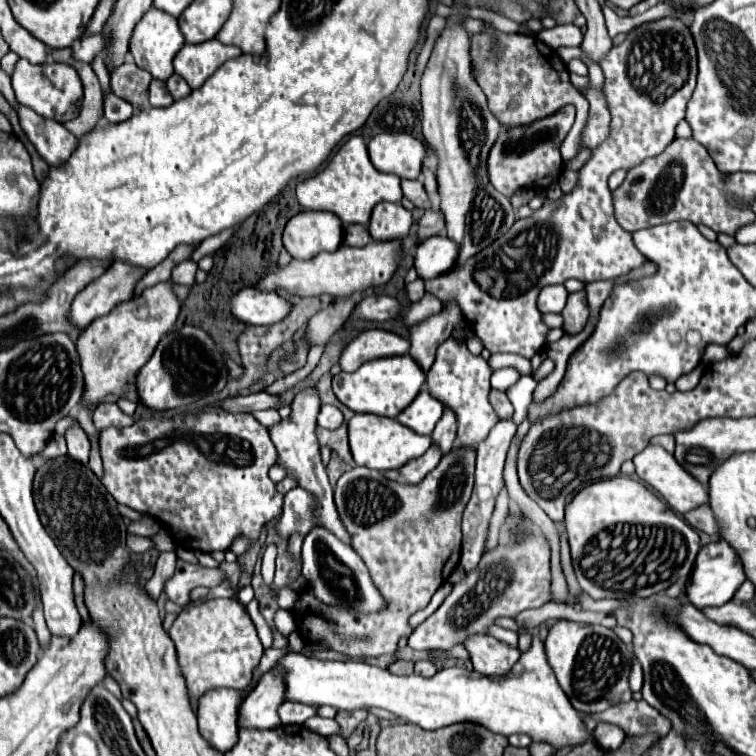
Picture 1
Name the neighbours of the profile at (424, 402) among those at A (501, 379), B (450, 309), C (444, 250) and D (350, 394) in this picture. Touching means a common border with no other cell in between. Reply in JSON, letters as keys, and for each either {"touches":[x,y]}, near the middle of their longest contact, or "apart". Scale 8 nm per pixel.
{"A":"apart","B":"apart","C":"apart","D":{"touches":[410,403]}}

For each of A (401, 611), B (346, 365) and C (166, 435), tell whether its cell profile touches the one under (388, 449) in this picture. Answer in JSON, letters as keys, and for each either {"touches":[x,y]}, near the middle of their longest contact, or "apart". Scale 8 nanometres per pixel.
{"A":{"touches":[370,468]},"B":"apart","C":"apart"}

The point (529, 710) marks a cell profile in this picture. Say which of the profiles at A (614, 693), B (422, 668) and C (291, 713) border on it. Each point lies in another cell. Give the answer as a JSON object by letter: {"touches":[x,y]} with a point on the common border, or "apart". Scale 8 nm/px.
{"A":{"touches":[559,682]},"B":{"touches":[426,676]},"C":{"touches":[302,702]}}

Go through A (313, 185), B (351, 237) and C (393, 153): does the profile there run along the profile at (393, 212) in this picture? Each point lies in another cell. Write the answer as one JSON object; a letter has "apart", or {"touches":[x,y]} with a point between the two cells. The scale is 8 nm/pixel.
{"A":{"touches":[378,203]},"B":{"touches":[369,233]},"C":"apart"}

